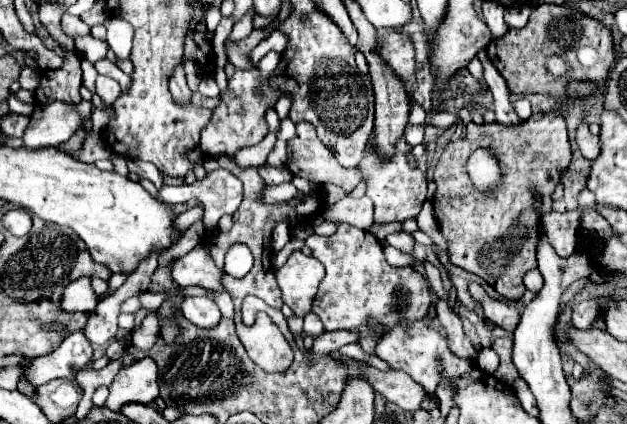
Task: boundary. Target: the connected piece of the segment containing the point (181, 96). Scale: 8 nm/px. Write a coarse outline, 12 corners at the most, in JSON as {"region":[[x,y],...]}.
{"region":[[184,65],[168,79],[170,93],[180,105],[188,105],[192,91],[186,85]]}

